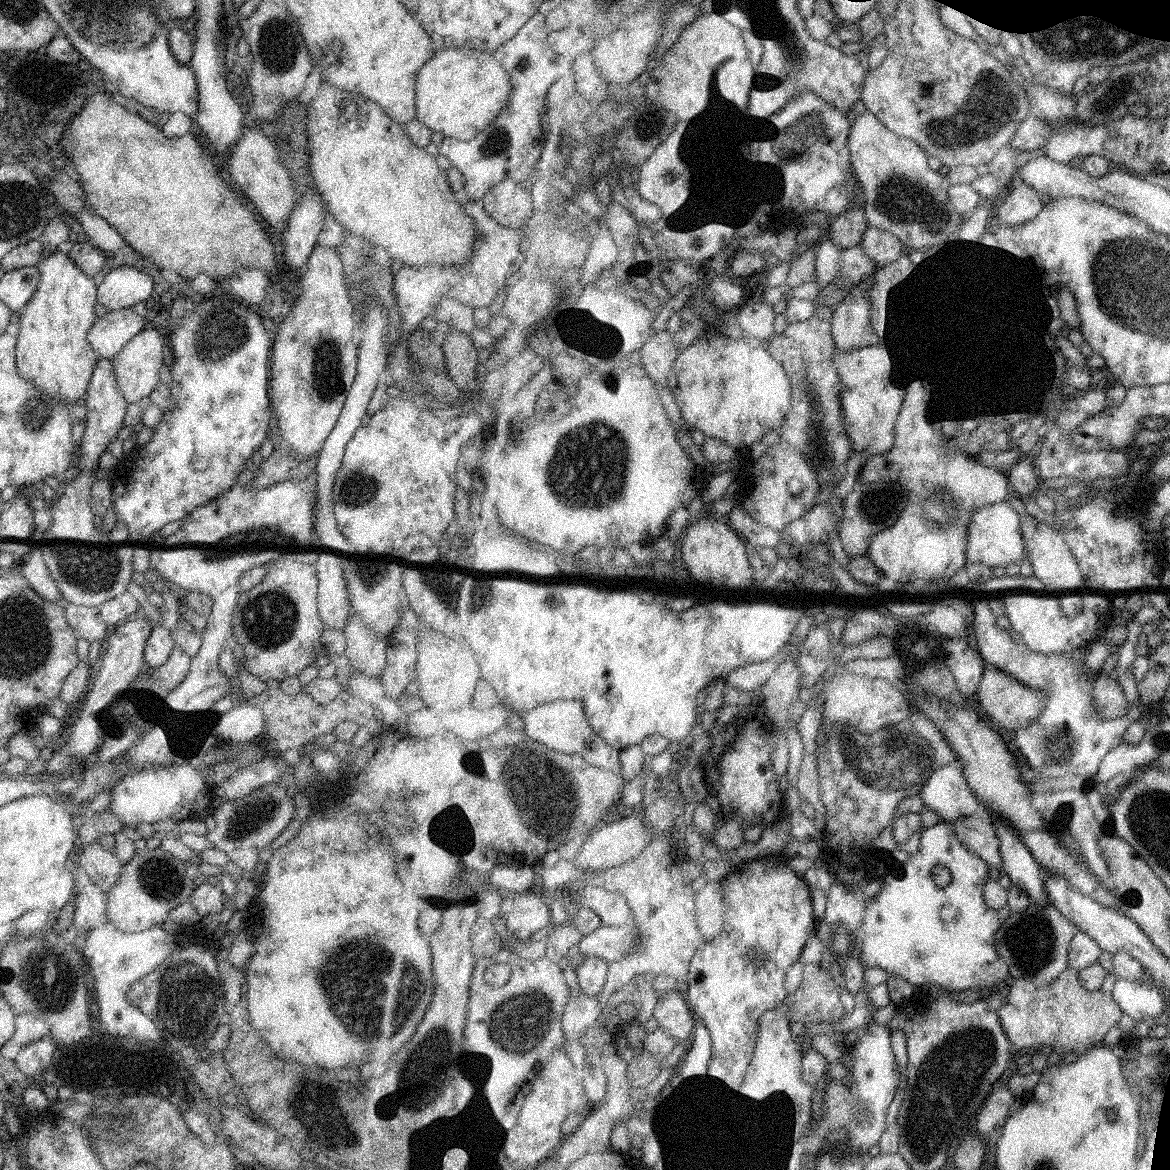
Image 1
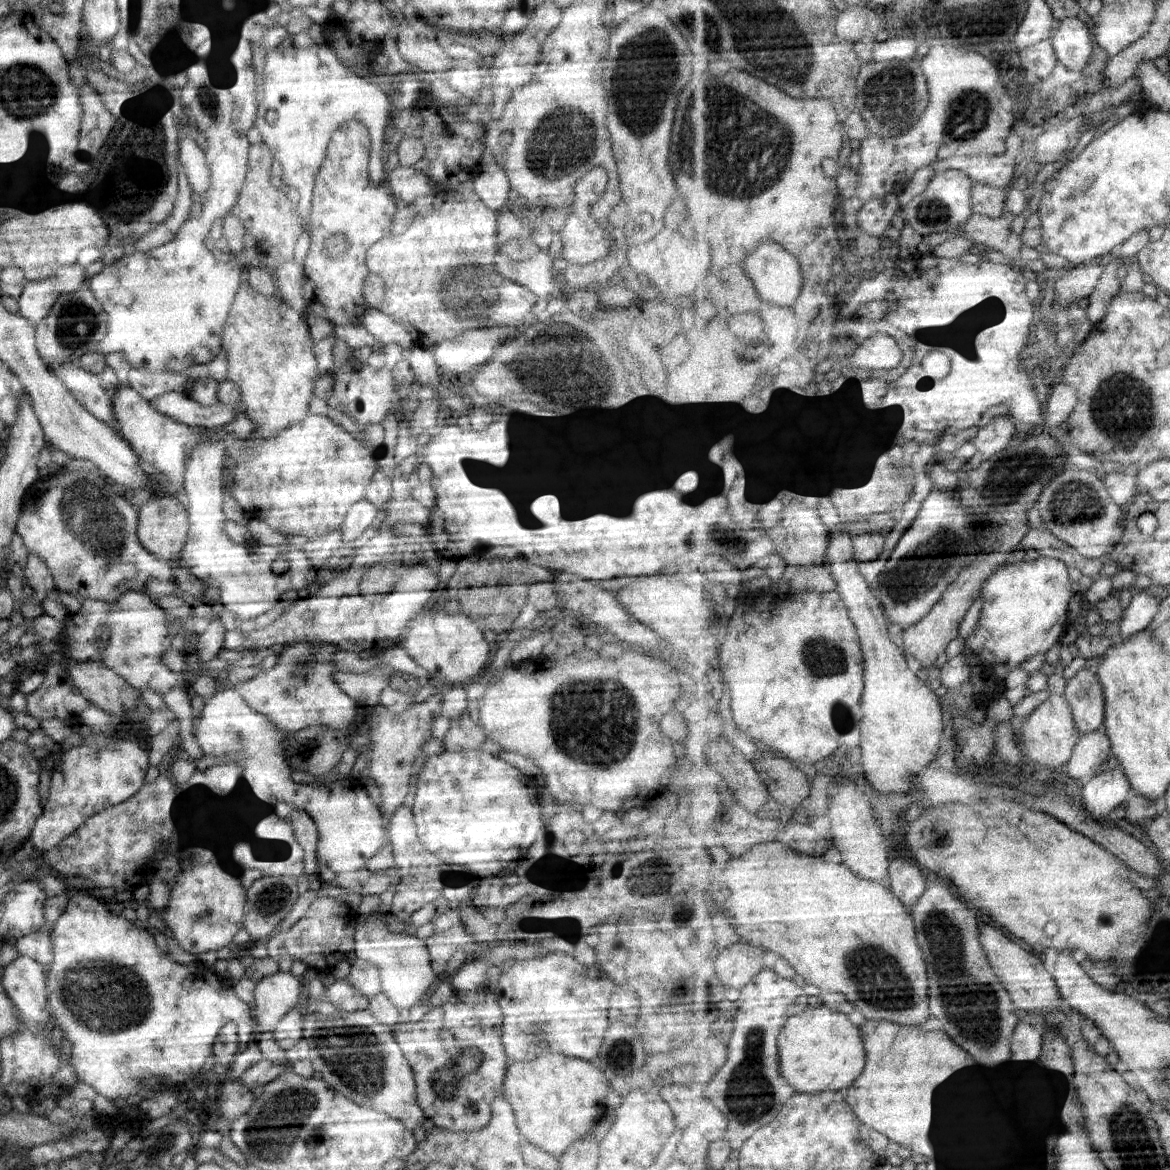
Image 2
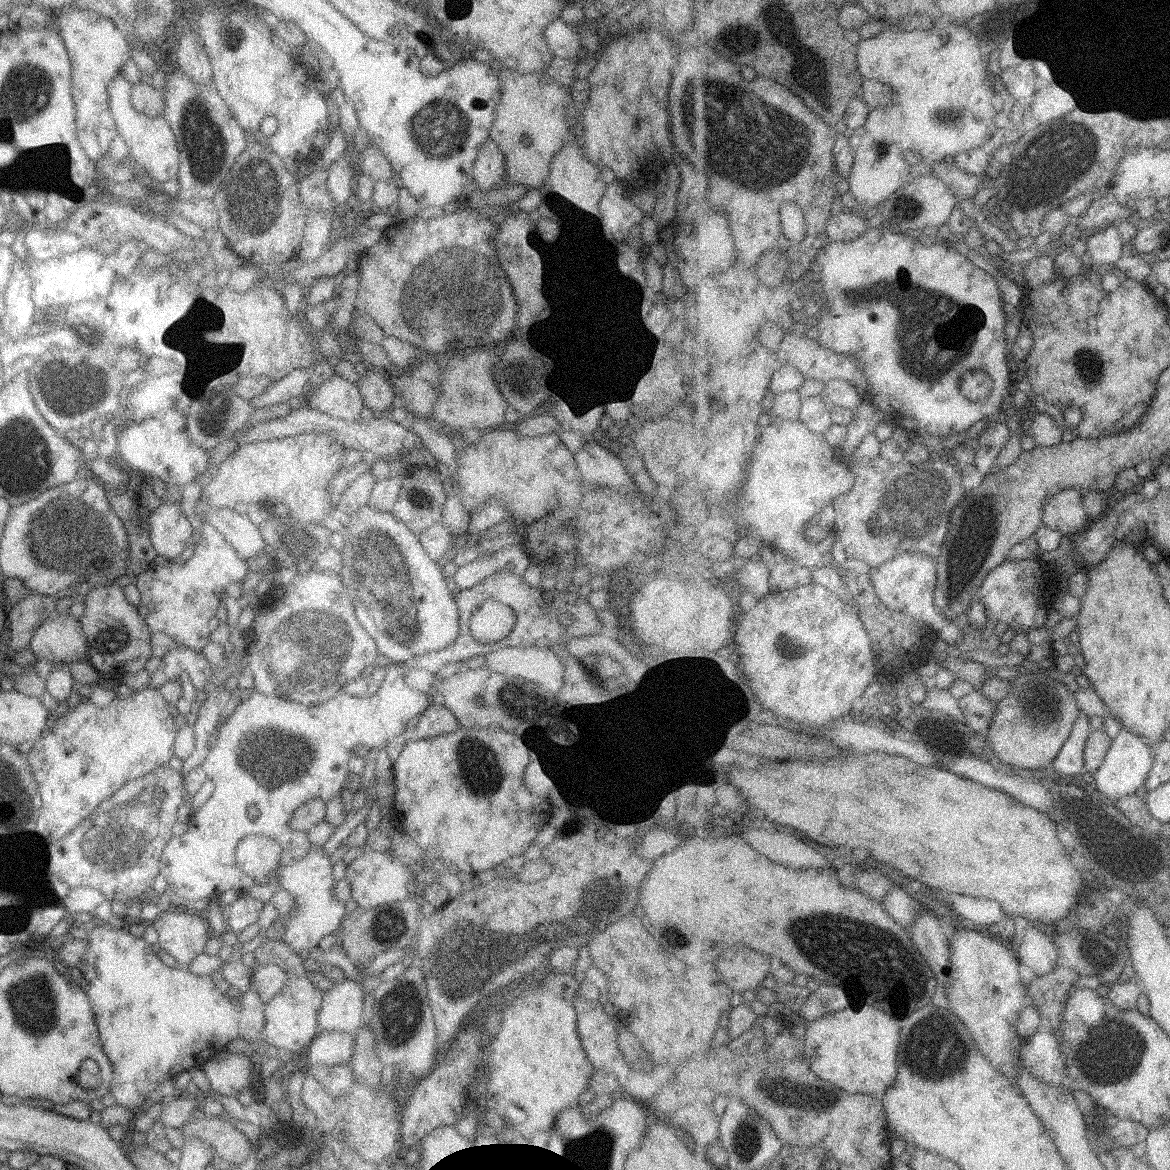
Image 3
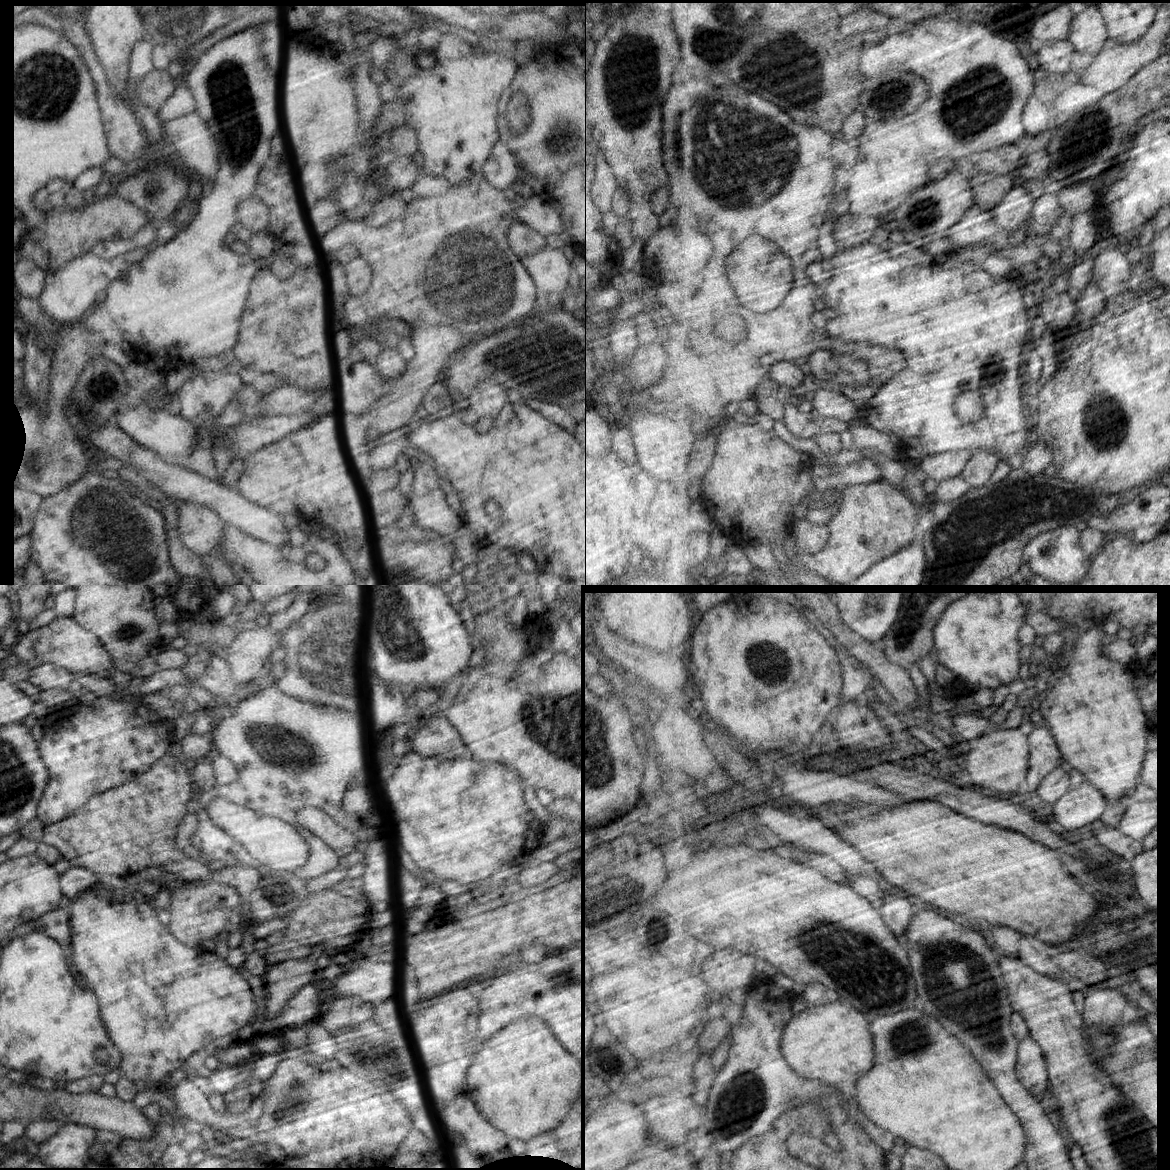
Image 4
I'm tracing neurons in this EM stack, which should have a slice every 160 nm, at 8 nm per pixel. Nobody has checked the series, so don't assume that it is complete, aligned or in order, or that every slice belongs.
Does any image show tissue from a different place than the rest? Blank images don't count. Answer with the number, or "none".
none

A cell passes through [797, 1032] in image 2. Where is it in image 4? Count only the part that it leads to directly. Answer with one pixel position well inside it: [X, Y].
[833, 1043]

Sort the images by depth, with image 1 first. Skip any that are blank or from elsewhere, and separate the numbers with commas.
1, 2, 4, 3

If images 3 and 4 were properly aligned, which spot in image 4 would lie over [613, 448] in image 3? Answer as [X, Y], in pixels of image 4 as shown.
[602, 435]

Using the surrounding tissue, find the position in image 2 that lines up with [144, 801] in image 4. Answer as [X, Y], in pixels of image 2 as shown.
[141, 818]

